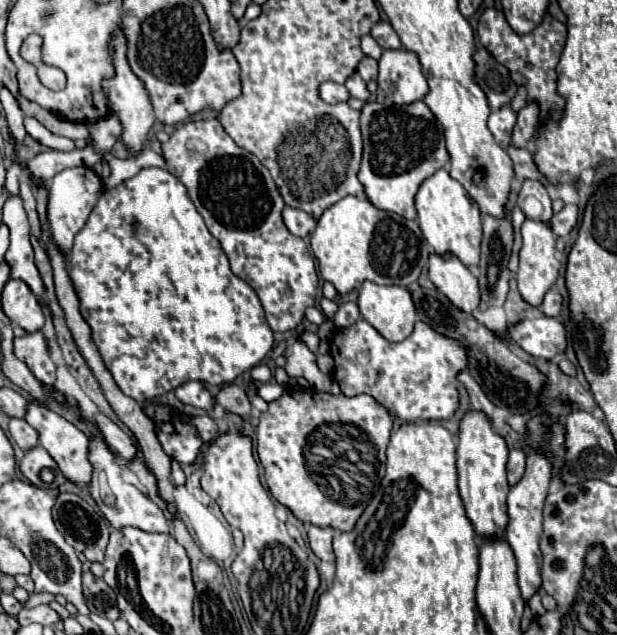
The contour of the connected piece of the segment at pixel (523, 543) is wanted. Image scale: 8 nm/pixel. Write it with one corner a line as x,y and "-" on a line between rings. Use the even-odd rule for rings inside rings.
529,452
527,456
527,468
525,476
509,490
507,496
507,540
515,552
517,558
517,576
519,576
519,588
523,602
527,604
531,596
543,592
541,590
541,552
539,552
539,536
543,534
543,502
547,498
547,490
551,484
551,454
537,454

